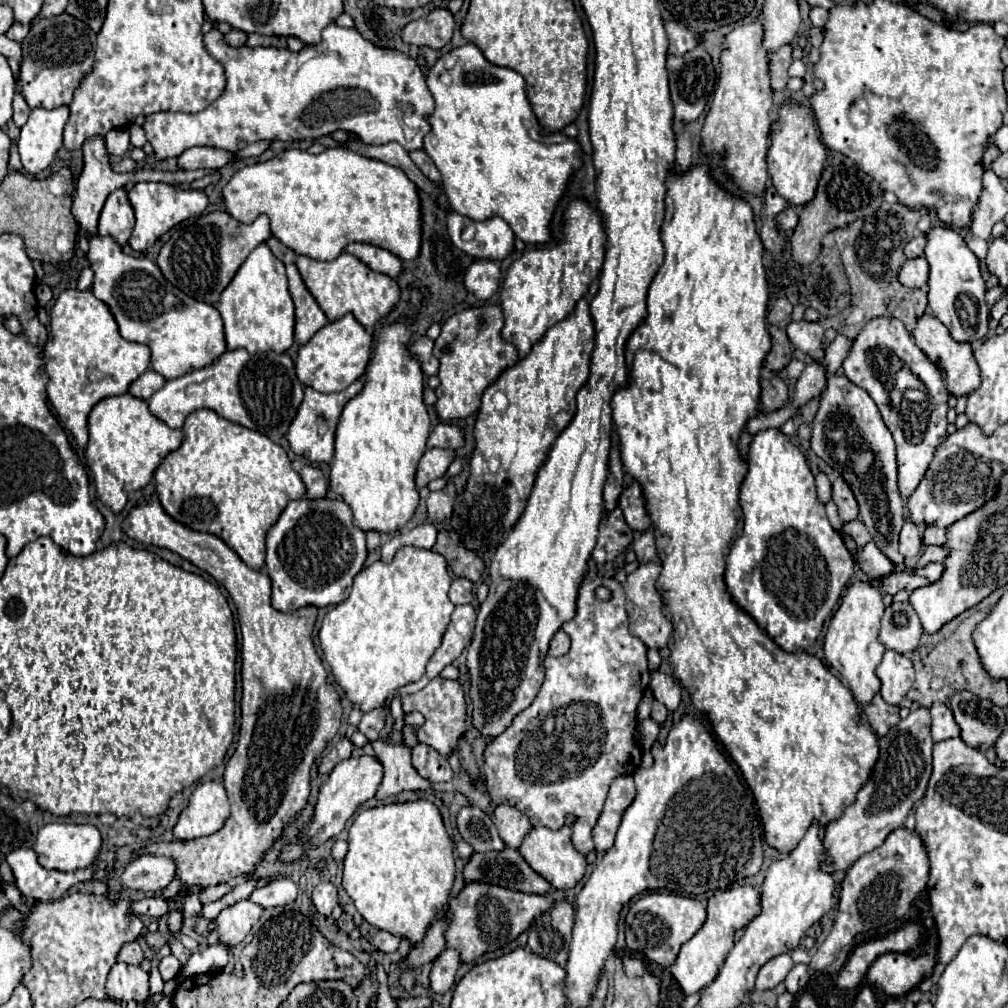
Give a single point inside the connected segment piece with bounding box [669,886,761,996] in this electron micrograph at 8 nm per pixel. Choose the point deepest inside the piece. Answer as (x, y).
(699, 960)

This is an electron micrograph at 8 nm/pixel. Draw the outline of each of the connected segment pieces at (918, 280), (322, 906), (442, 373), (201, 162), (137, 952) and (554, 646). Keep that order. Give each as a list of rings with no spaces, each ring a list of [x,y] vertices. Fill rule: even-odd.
[[[911,258],[905,260],[903,266],[899,268],[899,282],[907,288],[921,288],[927,284],[927,276],[929,276],[929,266],[925,258]]]
[[[321,882],[319,886],[315,886],[311,900],[317,908],[319,914],[323,916],[331,916],[333,908],[339,904],[339,896],[337,896],[337,888],[331,882]]]
[[[485,304],[479,308],[467,308],[451,316],[435,340],[433,354],[439,358],[439,380],[441,386],[435,390],[437,394],[437,416],[441,420],[467,418],[469,414],[479,410],[483,390],[509,366],[513,366],[519,356],[517,348],[501,336],[505,318],[499,304]]]
[[[189,148],[177,158],[177,166],[181,170],[197,170],[197,168],[221,168],[229,164],[233,158],[231,152],[217,148]]]
[[[129,942],[121,948],[119,952],[119,962],[125,962],[125,964],[135,964],[135,966],[141,966],[143,962],[143,950],[139,946],[139,942]]]
[[[555,632],[555,636],[551,638],[551,644],[549,644],[549,654],[551,656],[563,656],[569,652],[569,636],[565,632]]]

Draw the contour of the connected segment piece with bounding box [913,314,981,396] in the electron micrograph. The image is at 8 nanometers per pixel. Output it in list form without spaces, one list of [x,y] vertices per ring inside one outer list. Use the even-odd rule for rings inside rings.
[[[921,314],[917,318],[913,338],[915,338],[915,344],[929,356],[929,360],[933,360],[941,366],[941,370],[945,374],[945,386],[949,388],[951,394],[963,396],[963,394],[971,394],[975,388],[979,388],[981,376],[979,376],[979,366],[975,364],[975,358],[973,358],[971,344],[959,344],[957,340],[951,340],[947,326],[937,316]]]

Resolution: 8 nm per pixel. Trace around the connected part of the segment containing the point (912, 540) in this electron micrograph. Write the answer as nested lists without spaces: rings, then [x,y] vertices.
[[[905,522],[899,532],[899,552],[905,558],[921,554],[921,534],[913,522]]]

